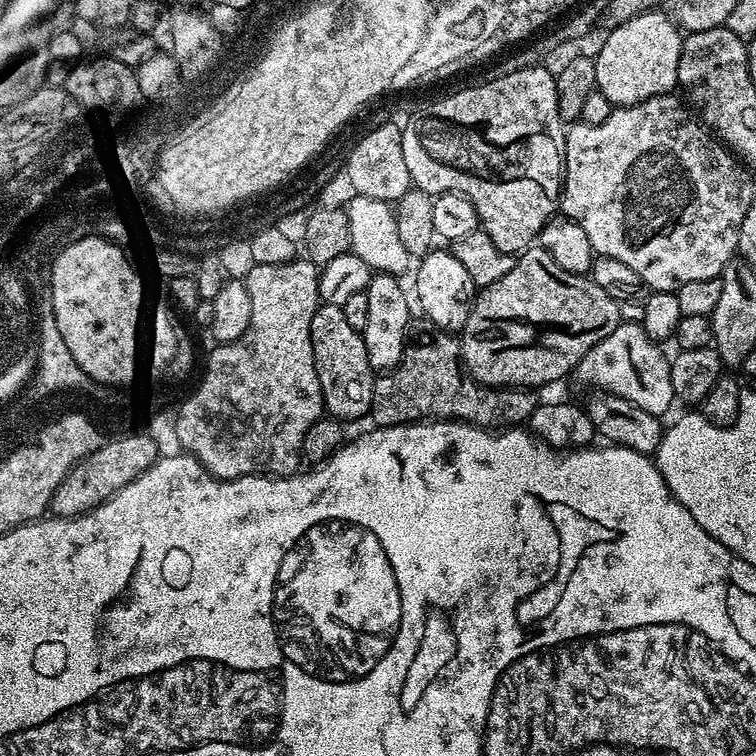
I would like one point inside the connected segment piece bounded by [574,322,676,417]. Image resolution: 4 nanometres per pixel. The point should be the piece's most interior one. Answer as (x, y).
(627, 363)

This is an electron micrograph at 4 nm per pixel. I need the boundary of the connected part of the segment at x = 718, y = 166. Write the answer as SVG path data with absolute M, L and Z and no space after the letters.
M659 99L644 100L640 104L632 104L629 108L613 107L608 120L600 125L577 122L567 129L564 137L564 180L562 191L558 196L558 208L567 219L576 220L582 230L586 230L586 238L590 238L590 246L597 257L609 256L617 260L617 265L629 268L645 289L652 292L673 292L686 286L686 282L699 280L715 280L724 271L729 260L737 255L740 242L740 223L744 217L746 195L744 196L744 180L740 177L737 157L697 117L691 116L680 104L672 104L667 108Z

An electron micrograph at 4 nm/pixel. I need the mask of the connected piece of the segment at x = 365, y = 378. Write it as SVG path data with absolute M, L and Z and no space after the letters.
M321 303L312 319L312 349L322 386L324 406L329 417L341 422L360 420L372 411L374 369L361 332L346 322L343 307Z

